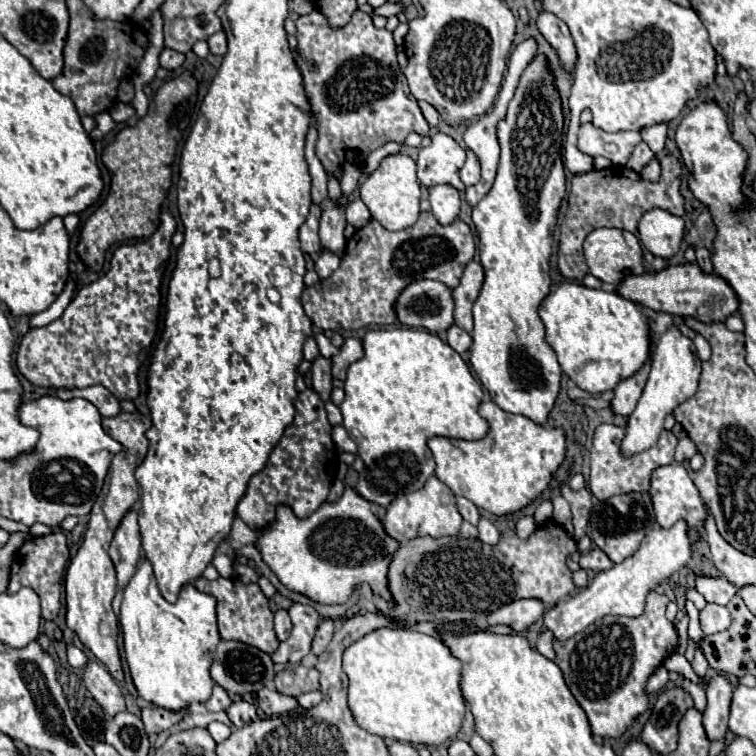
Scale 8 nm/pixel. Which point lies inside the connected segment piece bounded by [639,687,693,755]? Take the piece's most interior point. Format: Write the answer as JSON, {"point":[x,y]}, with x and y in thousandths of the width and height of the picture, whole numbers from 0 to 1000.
{"point":[873,970]}

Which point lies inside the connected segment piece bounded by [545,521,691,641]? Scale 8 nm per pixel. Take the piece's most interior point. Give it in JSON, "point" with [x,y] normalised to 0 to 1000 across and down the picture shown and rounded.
{"point":[821,780]}

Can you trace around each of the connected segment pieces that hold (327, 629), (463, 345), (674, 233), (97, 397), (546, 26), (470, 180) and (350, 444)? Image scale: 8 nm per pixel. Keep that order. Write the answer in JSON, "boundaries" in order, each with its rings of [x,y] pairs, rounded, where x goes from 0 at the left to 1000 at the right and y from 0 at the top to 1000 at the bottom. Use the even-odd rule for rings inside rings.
{"boundaries":[[[[430,819],[425,827],[422,827],[422,832],[419,832],[419,837],[417,837],[417,845],[414,845],[414,864],[417,866],[425,866],[427,861],[430,861],[430,856],[435,853],[435,848],[438,848],[438,843],[440,843],[440,824],[435,821],[435,819]]],[[[597,430],[591,435],[591,454],[604,464],[604,467],[615,467],[623,459],[623,443],[618,438],[612,438],[604,430]]],[[[877,276],[856,279],[845,292],[845,316],[866,340],[890,340],[903,319],[906,295]]],[[[123,509],[123,512],[112,512],[112,515],[78,515],[75,522],[81,528],[94,528],[94,525],[110,525],[115,530],[120,530],[131,546],[136,552],[152,552],[160,546],[160,538],[157,538],[157,530],[155,525],[149,525],[139,512],[134,509]]],[[[716,15],[710,22],[710,36],[718,44],[718,49],[731,60],[731,65],[737,67],[747,91],[755,97],[761,91],[763,67],[761,67],[761,60],[758,60],[750,33],[737,20],[731,20],[726,15]]],[[[618,197],[618,210],[610,224],[610,239],[620,247],[620,245],[628,245],[634,237],[636,237],[636,224],[631,216],[631,205],[623,197]]],[[[454,562],[440,565],[440,583],[443,583],[446,594],[451,594],[451,597],[462,597],[462,599],[467,599],[467,602],[472,599],[472,589],[470,589],[470,583],[462,578],[462,573],[456,570]]]]}

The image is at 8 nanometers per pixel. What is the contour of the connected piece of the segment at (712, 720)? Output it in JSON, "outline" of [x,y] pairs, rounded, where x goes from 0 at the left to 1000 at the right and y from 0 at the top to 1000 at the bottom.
{"outline":[[[948,893],[935,903],[935,935],[930,943],[930,962],[938,980],[956,978],[962,970],[962,951],[964,951],[964,933],[970,906],[959,893]]]}

